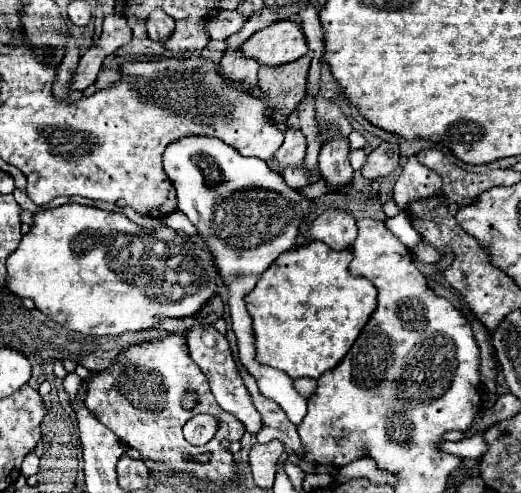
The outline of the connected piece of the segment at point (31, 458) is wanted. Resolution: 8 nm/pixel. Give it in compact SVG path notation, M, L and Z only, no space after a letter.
M31 451L31 453L27 453L27 457L23 459L21 473L23 473L25 477L29 477L29 475L35 475L35 473L37 473L37 469L39 469L39 457Z

